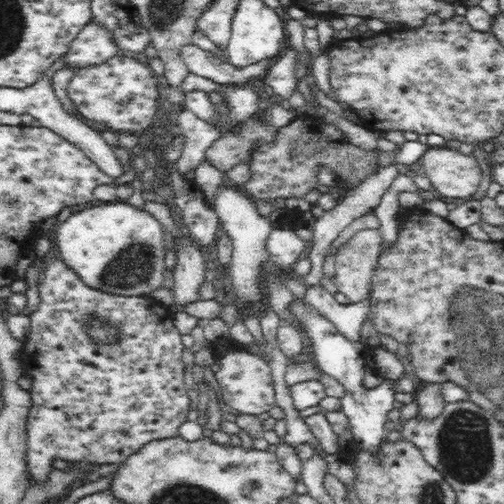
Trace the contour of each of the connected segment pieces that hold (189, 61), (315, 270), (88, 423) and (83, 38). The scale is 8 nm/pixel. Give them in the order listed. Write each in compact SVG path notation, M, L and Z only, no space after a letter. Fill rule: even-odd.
M193 43L181 48L181 58L186 63L189 72L210 78L220 85L246 85L250 84L254 78L260 80L276 60L276 57L268 58L262 62L238 68L228 63L226 59L224 60Z
M395 165L384 167L381 169L379 178L367 180L352 187L347 196L342 201L339 201L336 207L325 211L323 216L314 221L313 242L312 245L308 246L307 252L305 253L305 256L308 257L308 260L311 262L311 269L308 274L300 277L300 280L304 283L306 289L311 286L320 285L320 280L323 277L323 262L326 260L326 253L328 252L331 243L353 220L360 218L360 216L364 216L364 214L370 213L373 208L376 208L381 201L379 194L385 193L398 176L399 172Z
M52 253L44 260L44 268L41 270L41 277L38 282L38 294L40 302L38 309L31 314L28 335L23 342L21 357L24 363L25 375L31 378L31 386L28 392L31 396L32 406L27 416L27 450L26 463L28 463L28 479L31 484L41 483L47 479L48 473L54 469L52 460L60 458L69 463L82 462L94 465L124 463L125 460L135 452L138 452L144 444L158 439L178 437L181 424L186 422L186 416L190 409L190 399L186 394L188 386L184 381L186 374L185 366L182 362L182 350L184 345L180 339L180 333L173 325L173 312L168 305L162 305L148 298L148 296L120 296L108 294L95 288L86 286L71 268L63 264L62 259ZM90 320L103 320L107 326L113 326L117 330L117 341L111 345L98 345L94 339L87 338L86 328L90 328Z
M92 18L68 47L64 66L74 70L76 67L97 65L120 53L122 50L112 33Z

